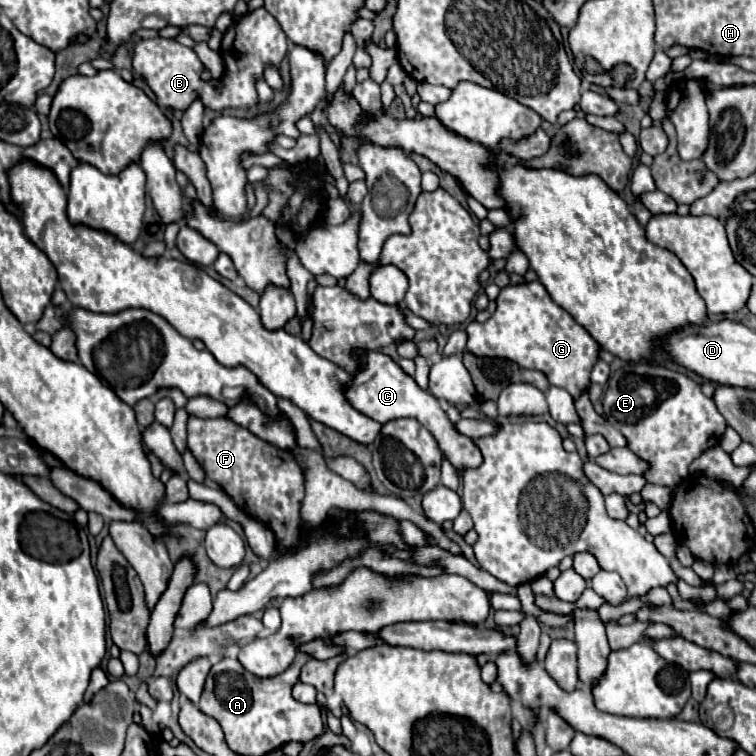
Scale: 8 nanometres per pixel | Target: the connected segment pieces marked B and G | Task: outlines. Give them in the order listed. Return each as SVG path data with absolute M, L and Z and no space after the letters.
M255 9L237 19L223 35L221 57L225 73L221 79L201 79L203 63L193 53L193 48L185 47L173 39L141 39L133 47L133 71L141 75L151 91L155 93L159 105L185 111L195 99L201 99L207 109L251 109L257 105L257 79L263 79L265 67L279 67L287 55L287 37L275 17L265 9Z
M521 283L521 285L507 285L501 289L497 297L497 309L485 323L469 323L465 327L467 333L467 351L477 357L501 357L511 359L523 369L537 369L547 375L551 385L567 389L573 397L579 397L583 389L589 387L589 375L597 361L597 341L587 333L585 327L581 327L565 309L561 309L547 293L547 289L539 283Z

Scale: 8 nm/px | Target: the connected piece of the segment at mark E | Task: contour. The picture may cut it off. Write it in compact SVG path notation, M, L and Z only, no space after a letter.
M629 363L609 377L603 411L607 421L627 437L627 447L651 465L653 471L647 471L643 477L649 483L671 489L689 475L689 465L701 453L719 445L727 429L713 399L701 393L699 383L683 373L647 363Z

